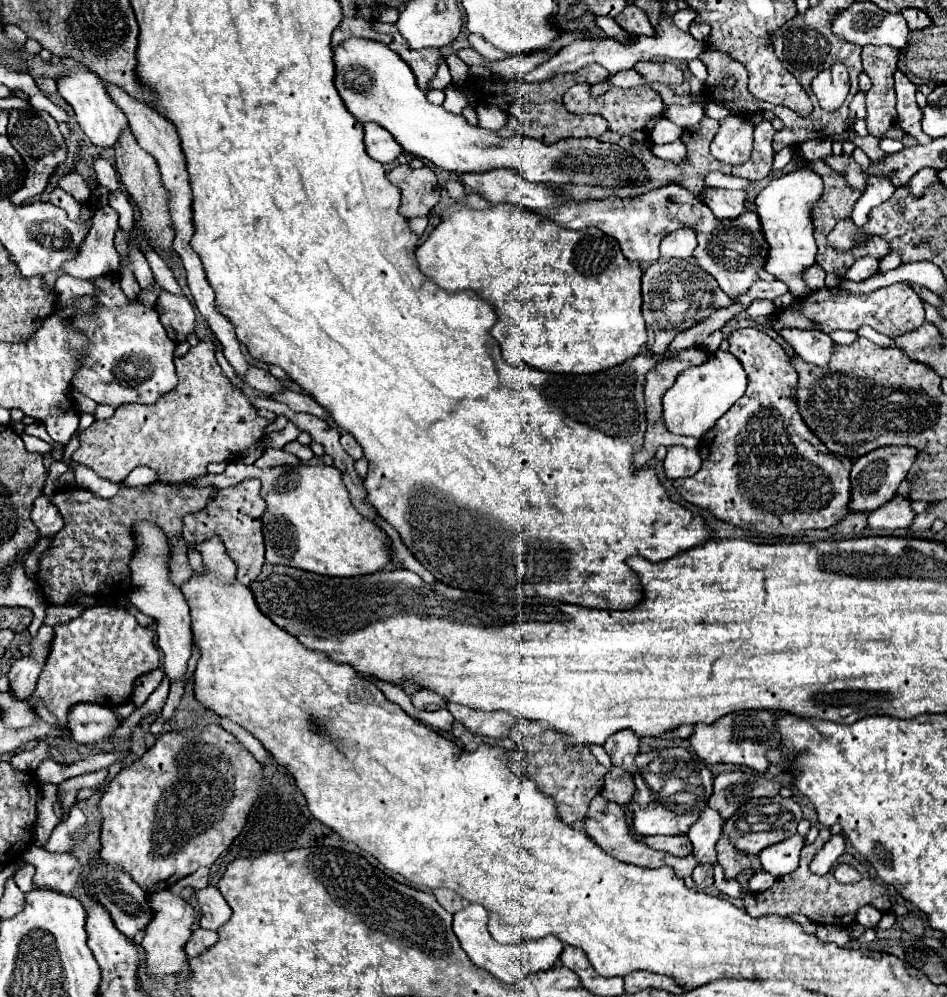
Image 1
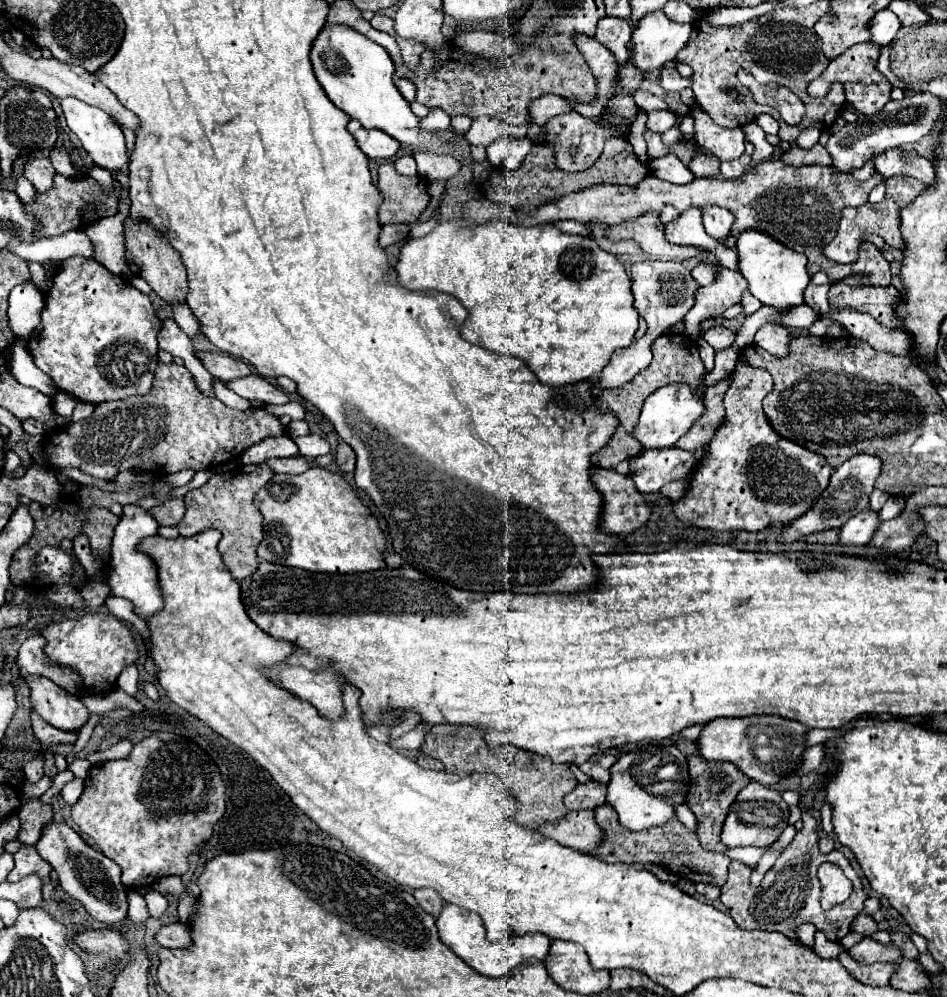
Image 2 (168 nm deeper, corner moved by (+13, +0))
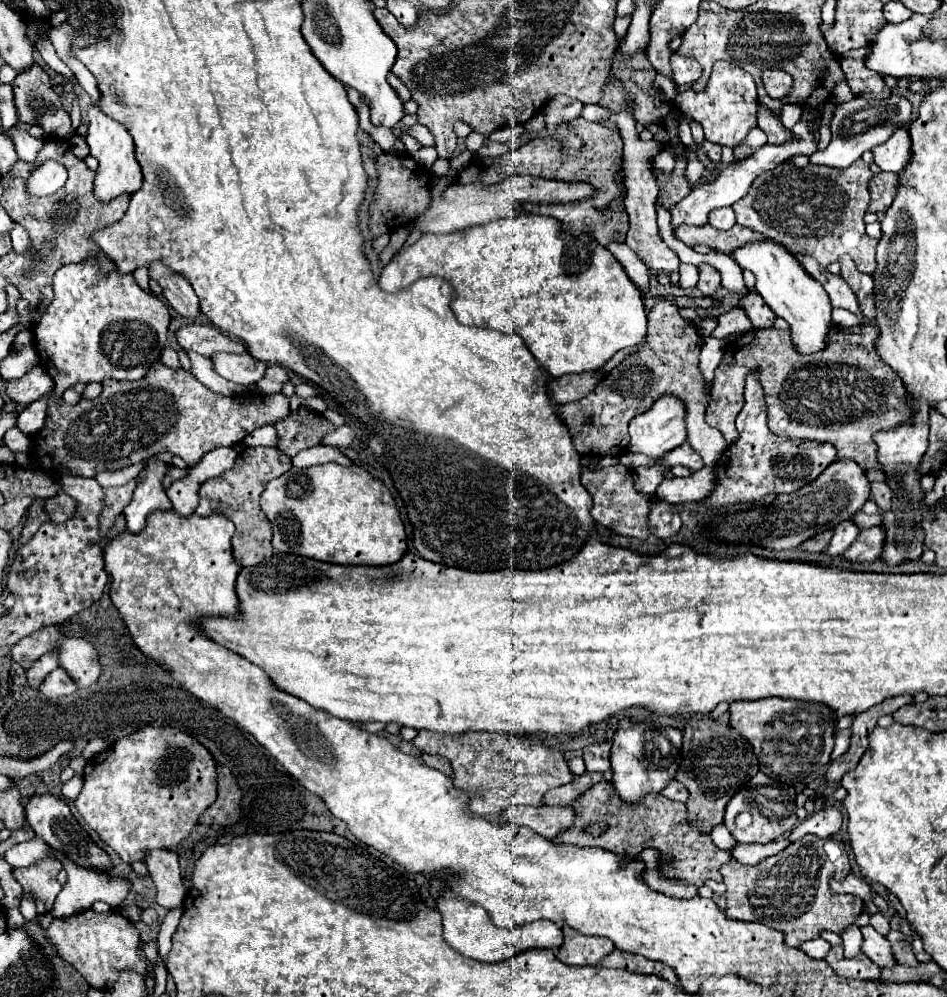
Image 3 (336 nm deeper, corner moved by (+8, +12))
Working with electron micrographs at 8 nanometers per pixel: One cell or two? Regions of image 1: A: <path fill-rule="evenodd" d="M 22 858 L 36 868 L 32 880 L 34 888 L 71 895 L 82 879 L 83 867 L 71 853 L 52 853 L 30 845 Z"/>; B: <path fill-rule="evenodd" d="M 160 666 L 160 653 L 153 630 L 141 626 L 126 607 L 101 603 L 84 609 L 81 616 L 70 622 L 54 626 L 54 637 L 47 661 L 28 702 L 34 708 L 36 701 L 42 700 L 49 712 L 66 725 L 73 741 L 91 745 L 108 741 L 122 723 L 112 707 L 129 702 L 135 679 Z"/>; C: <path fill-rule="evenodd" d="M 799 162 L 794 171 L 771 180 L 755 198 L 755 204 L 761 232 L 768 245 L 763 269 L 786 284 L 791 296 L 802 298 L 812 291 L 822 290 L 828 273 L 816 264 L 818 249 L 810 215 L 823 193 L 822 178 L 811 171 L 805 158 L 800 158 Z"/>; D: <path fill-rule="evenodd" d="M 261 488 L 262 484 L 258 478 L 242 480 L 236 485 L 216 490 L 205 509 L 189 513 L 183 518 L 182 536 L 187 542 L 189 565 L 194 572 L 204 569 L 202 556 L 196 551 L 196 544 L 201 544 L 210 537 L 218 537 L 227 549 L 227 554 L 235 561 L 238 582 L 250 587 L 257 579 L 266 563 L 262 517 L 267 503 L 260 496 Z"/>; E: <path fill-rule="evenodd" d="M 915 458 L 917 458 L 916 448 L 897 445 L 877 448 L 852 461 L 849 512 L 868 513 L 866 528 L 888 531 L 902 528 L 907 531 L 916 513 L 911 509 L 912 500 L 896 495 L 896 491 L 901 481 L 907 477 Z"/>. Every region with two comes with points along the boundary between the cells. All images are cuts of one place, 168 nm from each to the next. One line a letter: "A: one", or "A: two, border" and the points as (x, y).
A: one
B: two, border (111, 709), (99, 703), (79, 702), (68, 710), (65, 723)
C: two, border (815, 264), (803, 275), (804, 281), (812, 290)
D: one
E: two, border (895, 496), (881, 505), (868, 513)

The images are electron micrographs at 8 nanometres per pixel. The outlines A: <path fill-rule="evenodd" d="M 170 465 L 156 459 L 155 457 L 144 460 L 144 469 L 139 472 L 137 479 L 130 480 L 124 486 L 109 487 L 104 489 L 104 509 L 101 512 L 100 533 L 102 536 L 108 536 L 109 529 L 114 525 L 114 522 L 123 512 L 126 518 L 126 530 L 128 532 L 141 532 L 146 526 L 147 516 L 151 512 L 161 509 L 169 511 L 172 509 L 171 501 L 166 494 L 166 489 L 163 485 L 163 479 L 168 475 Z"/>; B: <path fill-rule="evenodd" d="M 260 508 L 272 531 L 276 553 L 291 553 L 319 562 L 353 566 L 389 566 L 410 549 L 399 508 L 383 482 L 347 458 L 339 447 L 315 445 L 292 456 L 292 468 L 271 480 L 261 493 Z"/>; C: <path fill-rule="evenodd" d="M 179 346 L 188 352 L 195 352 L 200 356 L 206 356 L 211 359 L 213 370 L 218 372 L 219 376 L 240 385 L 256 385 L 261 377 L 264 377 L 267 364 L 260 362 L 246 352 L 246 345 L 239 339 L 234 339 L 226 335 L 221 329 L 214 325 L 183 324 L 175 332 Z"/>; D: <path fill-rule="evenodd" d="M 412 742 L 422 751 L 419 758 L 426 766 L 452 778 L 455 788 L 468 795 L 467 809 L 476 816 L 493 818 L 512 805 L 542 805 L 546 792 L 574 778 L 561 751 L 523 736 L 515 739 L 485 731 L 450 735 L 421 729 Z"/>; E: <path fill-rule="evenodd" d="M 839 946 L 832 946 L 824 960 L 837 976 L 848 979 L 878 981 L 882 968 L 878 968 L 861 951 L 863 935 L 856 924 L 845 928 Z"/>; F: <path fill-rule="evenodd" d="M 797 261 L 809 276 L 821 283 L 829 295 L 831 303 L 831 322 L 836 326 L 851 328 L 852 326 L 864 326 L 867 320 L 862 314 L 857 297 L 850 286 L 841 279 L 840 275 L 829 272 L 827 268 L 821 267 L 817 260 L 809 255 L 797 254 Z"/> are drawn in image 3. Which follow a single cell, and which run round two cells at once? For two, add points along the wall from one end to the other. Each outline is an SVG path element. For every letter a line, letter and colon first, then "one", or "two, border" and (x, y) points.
A: two, border (136, 479), (131, 499), (124, 506), (123, 511)
B: two, border (352, 465), (342, 465), (331, 461), (309, 467), (292, 467)
C: two, border (245, 352), (215, 351), (209, 357)
D: two, border (422, 753), (433, 752), (442, 755), (449, 762), (453, 779)
E: two, border (842, 944), (843, 952), (846, 956), (851, 956), (857, 952), (861, 953)
F: two, border (832, 308), (844, 308), (864, 318)

